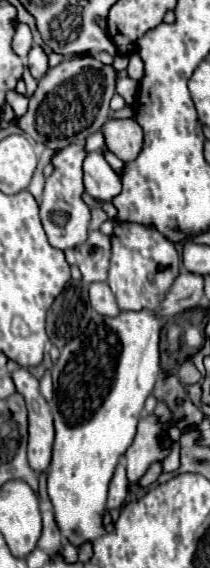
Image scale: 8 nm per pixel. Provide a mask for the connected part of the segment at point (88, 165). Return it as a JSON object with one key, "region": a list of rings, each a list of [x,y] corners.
{"region":[[[89,152],[83,162],[85,192],[101,202],[113,202],[121,192],[121,176],[107,164],[101,152]]]}

